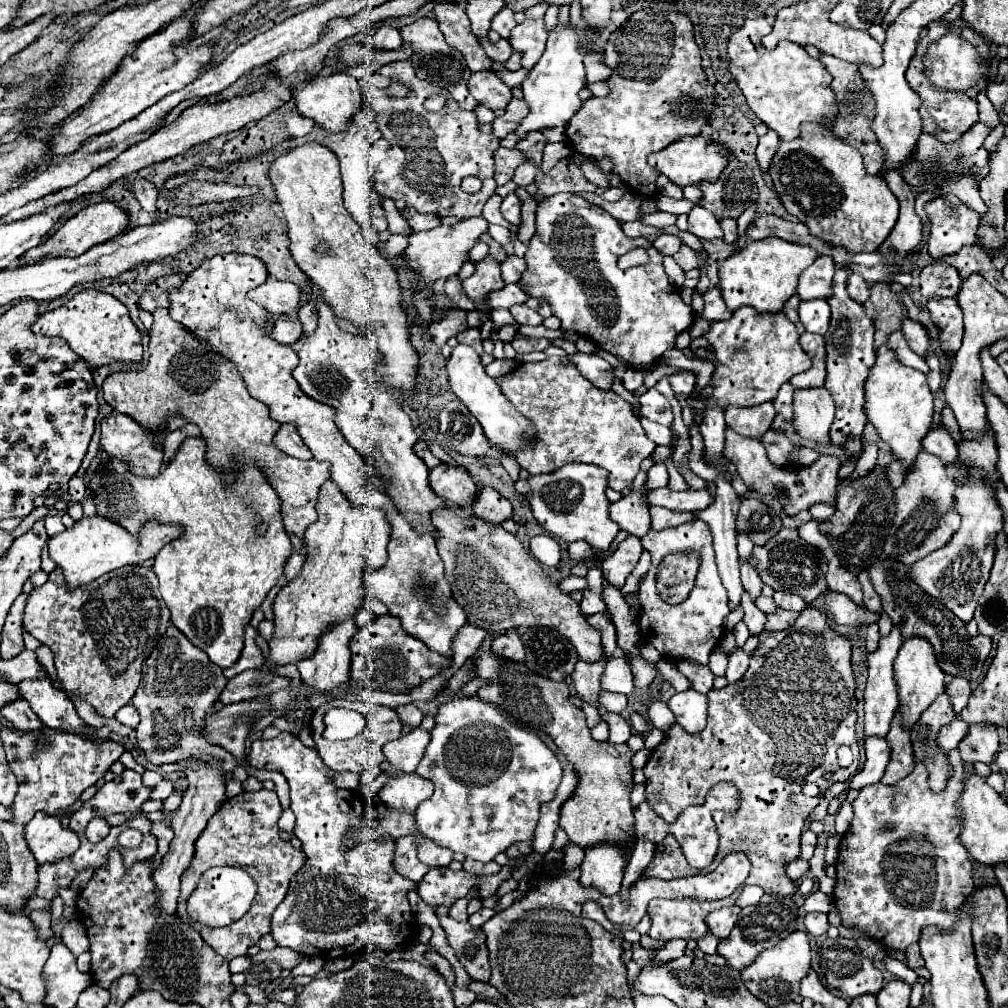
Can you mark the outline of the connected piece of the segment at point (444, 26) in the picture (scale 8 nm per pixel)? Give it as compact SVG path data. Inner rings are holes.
M442 1L434 7L434 13L440 31L446 37L446 43L464 55L470 71L486 71L492 67L492 61L486 57L484 49L480 47L476 35L470 29L470 21L462 3Z

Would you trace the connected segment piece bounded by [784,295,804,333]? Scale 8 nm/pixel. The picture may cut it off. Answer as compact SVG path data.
M798 295L790 297L790 299L786 301L786 305L784 305L784 315L796 325L798 333L804 333L804 325L802 325L800 319L798 319L798 305L800 305L800 297L798 297Z

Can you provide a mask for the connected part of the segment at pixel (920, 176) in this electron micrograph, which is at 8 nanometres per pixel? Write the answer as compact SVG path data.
M976 123L970 127L970 131L966 131L966 135L962 135L958 141L954 143L940 143L934 135L930 133L922 133L920 141L918 141L918 149L914 151L914 155L910 157L908 165L902 169L902 177L904 181L914 187L920 189L924 193L952 193L958 195L958 199L962 199L970 209L978 211L980 215L986 213L986 205L980 199L978 189L974 187L976 183L976 173L988 163L988 153L984 149L984 139L988 137L990 127L986 127L984 123Z

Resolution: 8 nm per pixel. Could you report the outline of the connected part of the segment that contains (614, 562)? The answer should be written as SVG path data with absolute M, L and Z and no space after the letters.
M630 535L628 539L624 539L616 547L616 551L600 563L600 569L604 573L604 579L608 579L610 585L622 589L624 583L626 583L626 577L636 567L642 551L644 551L644 547L642 547L642 543L640 543L638 537L632 537Z

